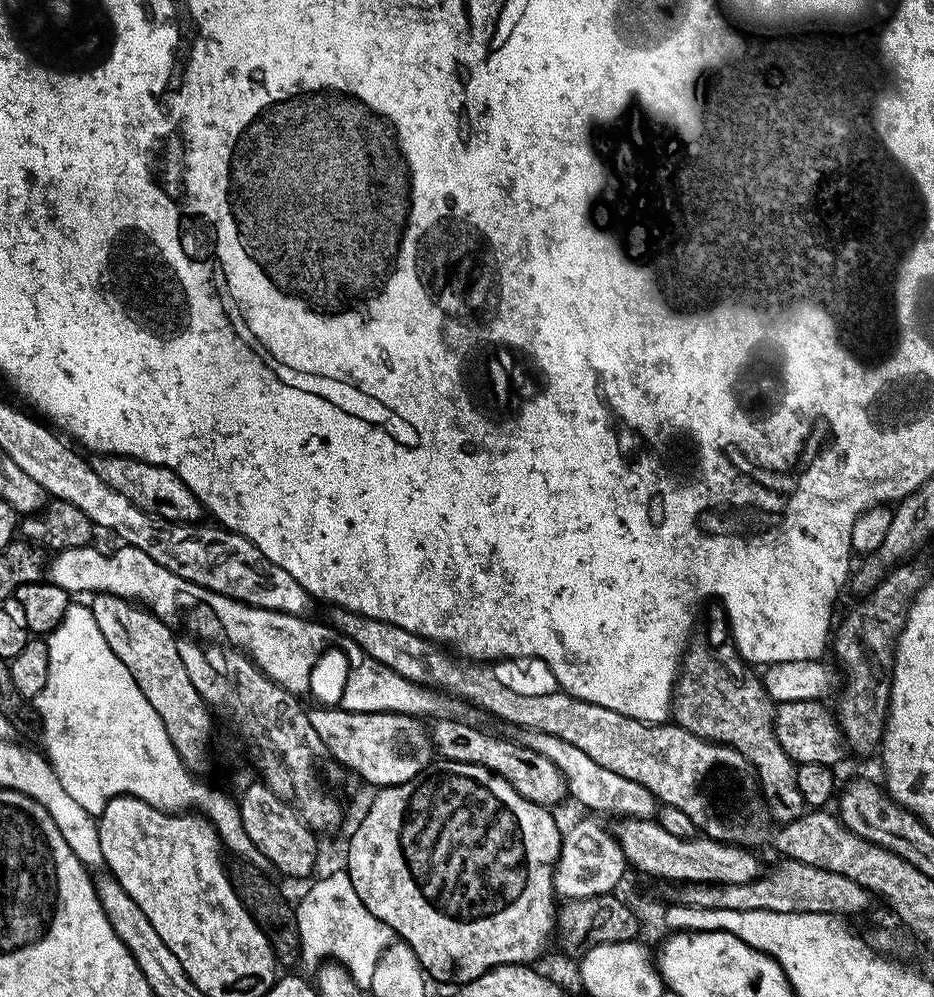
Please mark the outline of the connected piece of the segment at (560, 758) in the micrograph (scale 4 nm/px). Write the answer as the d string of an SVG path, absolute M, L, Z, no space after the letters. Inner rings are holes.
M524 732L522 742L530 750L536 750L538 754L554 762L558 770L562 770L568 783L571 799L576 799L582 807L593 808L596 812L615 813L618 818L633 820L651 820L657 815L657 798L654 794L650 794L650 790L646 790L646 786L632 781L631 778L622 778L622 774L614 774L614 770L606 770L606 766L598 766L598 762L594 762L594 758L589 758L583 750L578 750L578 746L570 746L570 742L562 742L562 738L554 738L554 734L542 734L541 732Z

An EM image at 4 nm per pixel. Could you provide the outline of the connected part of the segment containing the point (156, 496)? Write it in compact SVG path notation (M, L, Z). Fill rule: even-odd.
M96 454L91 457L90 463L94 474L110 486L110 490L118 490L118 494L130 498L130 502L152 516L168 519L174 523L195 524L205 515L204 505L198 497L174 474L174 470L163 468L157 464L148 464L144 460L135 460L129 456L110 456Z

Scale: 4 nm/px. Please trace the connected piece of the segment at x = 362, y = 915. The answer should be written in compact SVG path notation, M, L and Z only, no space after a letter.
M346 870L332 872L316 881L297 902L295 910L301 965L317 969L321 965L321 958L328 958L324 960L337 960L353 976L362 974L363 981L372 980L377 960L393 943L394 933L362 904Z

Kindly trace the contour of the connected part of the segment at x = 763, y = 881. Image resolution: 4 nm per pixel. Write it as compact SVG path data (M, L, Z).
M787 858L779 861L777 868L761 874L757 880L745 884L688 884L685 887L683 903L693 904L695 908L721 908L722 910L774 910L775 912L809 912L810 914L830 914L841 918L856 916L868 908L870 893L858 886L851 878L843 874L834 874L830 870L822 870L818 866L806 866L806 862L798 862Z

